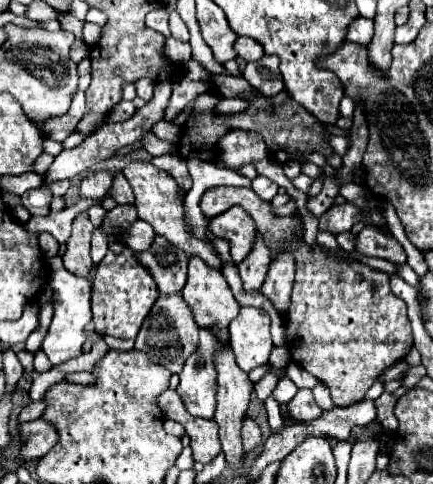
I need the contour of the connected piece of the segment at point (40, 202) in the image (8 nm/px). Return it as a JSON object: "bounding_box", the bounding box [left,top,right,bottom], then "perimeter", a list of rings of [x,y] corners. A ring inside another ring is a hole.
{"bounding_box":[21,186,53,215],"perimeter":[[[47,186],[31,189],[21,195],[21,203],[31,215],[49,215],[53,195]]]}

